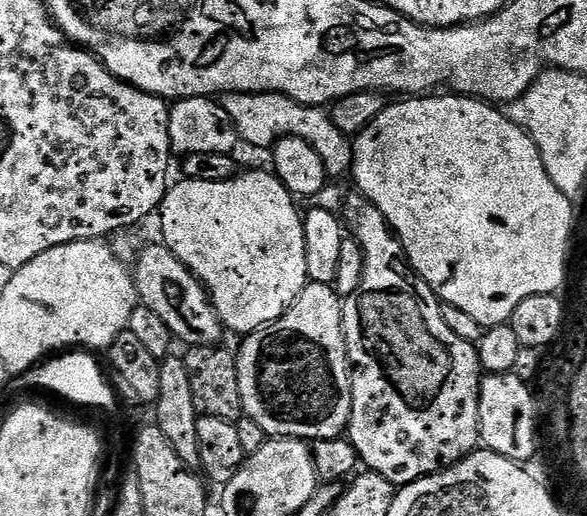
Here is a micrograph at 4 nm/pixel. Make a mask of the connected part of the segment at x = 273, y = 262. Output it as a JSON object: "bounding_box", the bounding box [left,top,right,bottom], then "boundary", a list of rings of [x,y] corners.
{"bounding_box":[160,171,310,334],"boundary":[[[273,171],[266,172],[246,172],[234,176],[230,180],[224,182],[204,182],[203,180],[179,179],[178,185],[175,183],[173,187],[167,191],[165,198],[162,200],[160,209],[160,217],[162,216],[162,236],[161,243],[169,248],[170,253],[189,270],[195,278],[197,278],[207,292],[210,294],[210,300],[214,304],[214,309],[218,311],[218,316],[222,319],[223,325],[227,329],[230,328],[234,332],[242,332],[241,334],[249,334],[258,331],[259,328],[273,324],[279,320],[281,316],[287,312],[295,302],[298,301],[298,295],[304,291],[310,280],[308,274],[308,254],[306,253],[306,239],[304,238],[304,216],[296,205],[295,197],[290,195],[288,189],[283,186],[274,175]]]}

